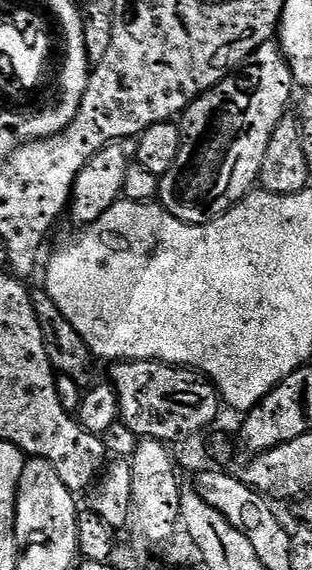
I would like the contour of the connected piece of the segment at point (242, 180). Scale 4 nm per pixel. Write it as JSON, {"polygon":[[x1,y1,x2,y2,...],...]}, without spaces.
{"polygon":[[274,41,266,42,258,47,251,60,257,66,257,88,252,94,247,108,242,111,244,116,244,129,237,137,237,146,233,148,233,152,229,154,229,164,227,170,231,176,231,186,229,186,229,194,231,198,235,198,238,202,247,197,254,189,259,179,259,172,263,166,263,160,267,147,279,124,281,118,288,111,287,106,292,92,295,92,295,77,292,70,288,66,288,62,282,51]]}

